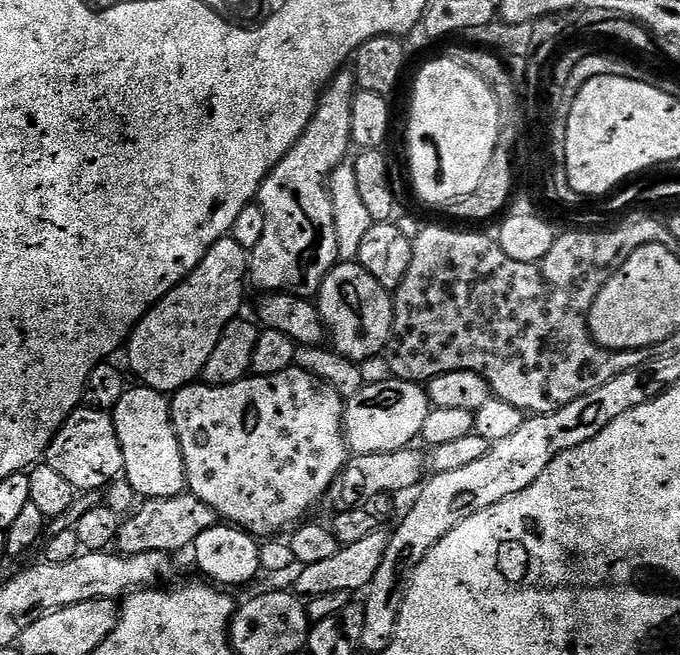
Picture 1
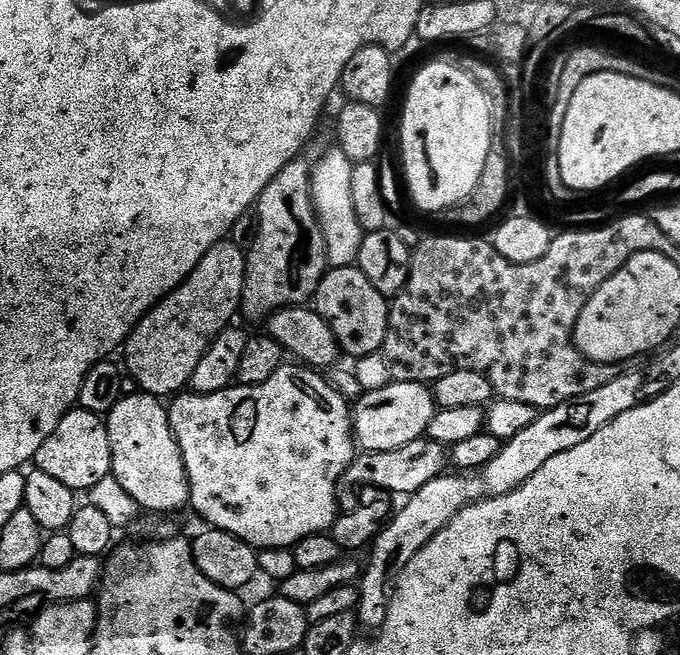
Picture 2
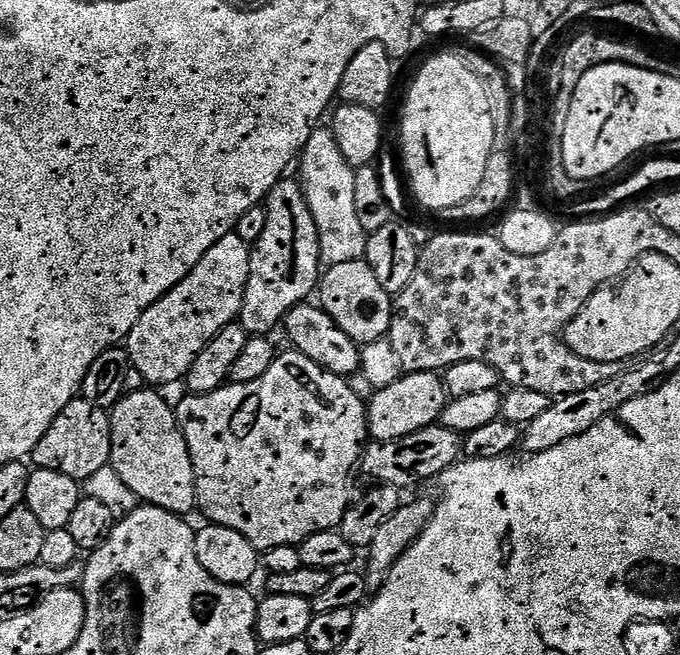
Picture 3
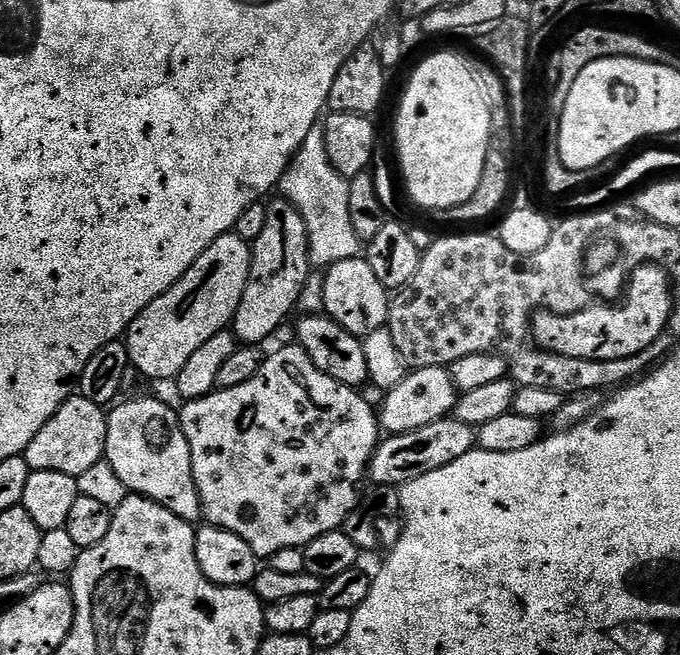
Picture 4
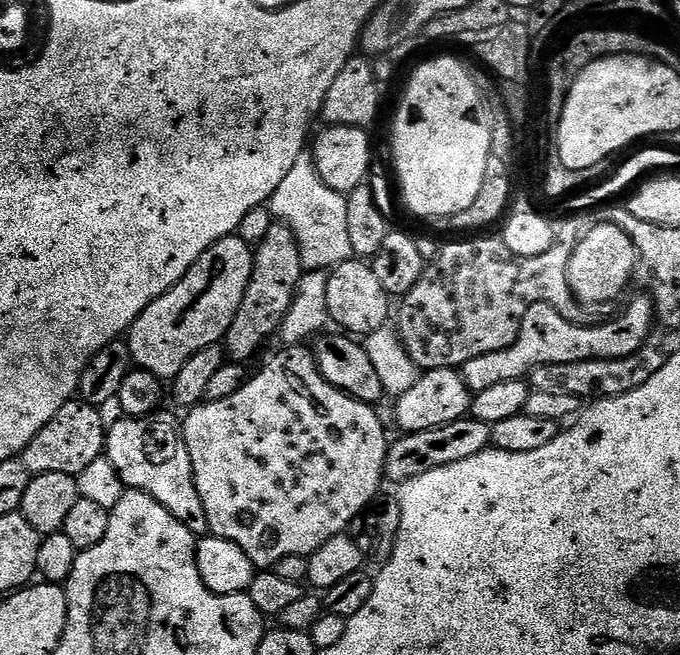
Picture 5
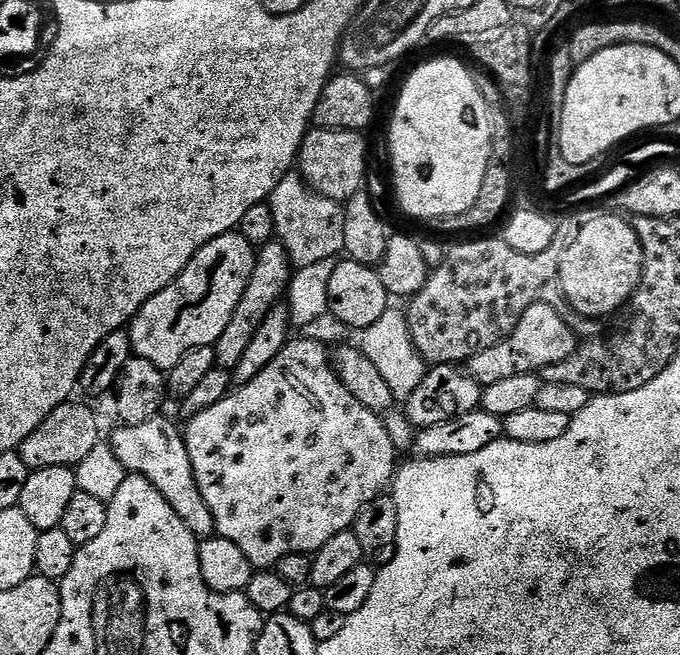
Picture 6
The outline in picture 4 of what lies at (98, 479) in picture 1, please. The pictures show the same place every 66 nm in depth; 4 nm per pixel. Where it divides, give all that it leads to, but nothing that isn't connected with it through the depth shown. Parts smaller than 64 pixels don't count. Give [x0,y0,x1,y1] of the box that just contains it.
[24,394,108,478]

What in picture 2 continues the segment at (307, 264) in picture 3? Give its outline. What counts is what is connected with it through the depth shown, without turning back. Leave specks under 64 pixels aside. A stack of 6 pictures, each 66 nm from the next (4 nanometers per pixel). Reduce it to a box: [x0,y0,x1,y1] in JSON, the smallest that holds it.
[243,158,329,317]

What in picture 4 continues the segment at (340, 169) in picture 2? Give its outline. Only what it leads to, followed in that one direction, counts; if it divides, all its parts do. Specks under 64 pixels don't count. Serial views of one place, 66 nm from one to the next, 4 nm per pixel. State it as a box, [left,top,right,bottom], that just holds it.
[278,126,362,270]

